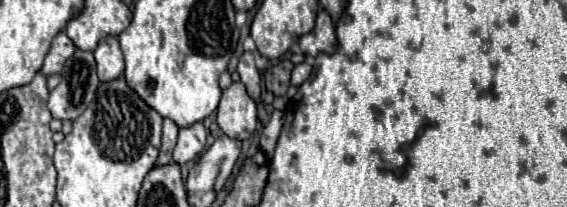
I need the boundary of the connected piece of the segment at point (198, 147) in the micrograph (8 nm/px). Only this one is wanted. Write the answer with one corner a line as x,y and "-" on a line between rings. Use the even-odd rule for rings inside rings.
194,123
192,127
180,129
172,161
178,165
186,165
188,161
196,159
204,151
204,147
206,147
206,129
202,123

